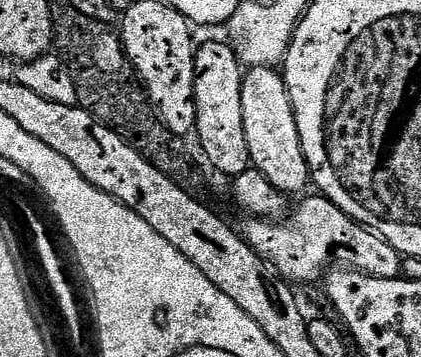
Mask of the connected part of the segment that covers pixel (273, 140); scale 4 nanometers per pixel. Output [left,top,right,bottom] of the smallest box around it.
[241,67,309,194]

